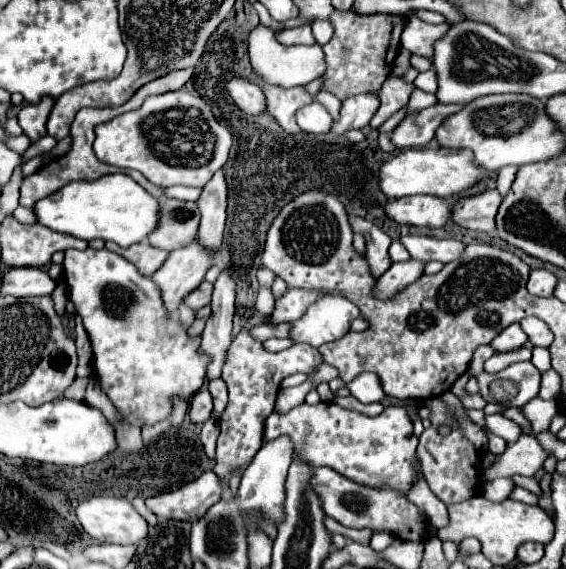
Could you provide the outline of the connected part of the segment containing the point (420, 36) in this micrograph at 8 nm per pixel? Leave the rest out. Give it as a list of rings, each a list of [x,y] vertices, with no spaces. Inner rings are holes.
[[[410,16],[406,22],[406,28],[402,32],[402,48],[406,48],[412,54],[418,54],[418,56],[432,58],[434,42],[438,38],[442,38],[442,34],[446,34],[448,28],[450,28],[450,24],[434,26],[434,24],[422,22],[418,16]]]

